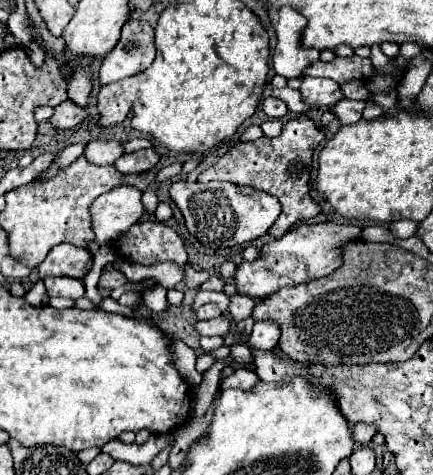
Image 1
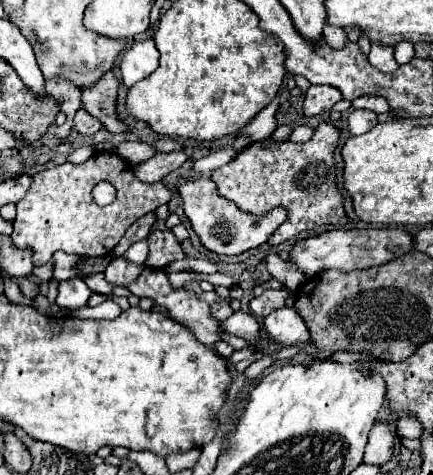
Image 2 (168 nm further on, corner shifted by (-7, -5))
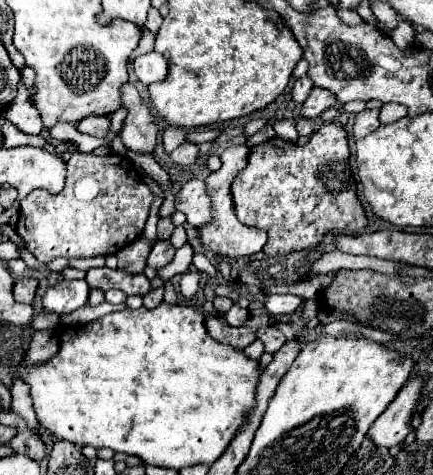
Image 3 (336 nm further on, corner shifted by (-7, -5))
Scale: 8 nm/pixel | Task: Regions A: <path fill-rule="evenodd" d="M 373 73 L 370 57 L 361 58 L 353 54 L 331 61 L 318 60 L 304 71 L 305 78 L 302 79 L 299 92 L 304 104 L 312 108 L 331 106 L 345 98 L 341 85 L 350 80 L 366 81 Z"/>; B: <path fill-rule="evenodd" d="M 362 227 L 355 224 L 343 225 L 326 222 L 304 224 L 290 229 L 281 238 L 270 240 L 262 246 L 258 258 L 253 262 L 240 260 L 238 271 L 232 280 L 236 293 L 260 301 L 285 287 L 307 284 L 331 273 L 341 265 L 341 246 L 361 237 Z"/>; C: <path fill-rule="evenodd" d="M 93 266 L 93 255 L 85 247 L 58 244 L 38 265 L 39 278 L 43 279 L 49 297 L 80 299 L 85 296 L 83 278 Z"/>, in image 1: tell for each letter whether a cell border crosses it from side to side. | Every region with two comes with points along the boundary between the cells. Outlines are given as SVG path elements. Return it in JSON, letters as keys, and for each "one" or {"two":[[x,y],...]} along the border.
{"A":{"two":[[305,76],[329,77],[340,85]]},"B":"one","C":{"two":[[43,279],[49,275],[63,275],[82,280]]}}

